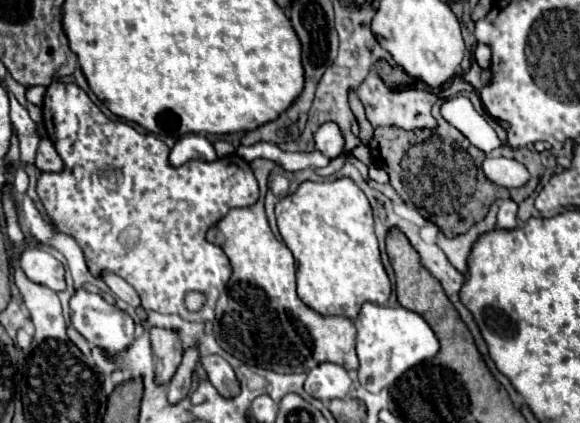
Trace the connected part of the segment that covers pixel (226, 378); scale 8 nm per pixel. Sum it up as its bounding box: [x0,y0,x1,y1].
[200,354,240,396]

